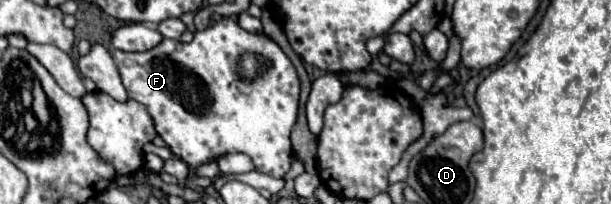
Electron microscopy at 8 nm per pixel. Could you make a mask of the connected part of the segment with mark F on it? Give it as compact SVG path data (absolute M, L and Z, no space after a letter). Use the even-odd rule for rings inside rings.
M222 18L220 22L208 26L202 32L194 34L192 42L180 40L162 40L158 46L146 52L122 52L112 50L116 68L120 72L122 84L128 92L128 98L144 104L154 118L156 132L168 144L172 154L184 160L190 168L198 168L210 160L218 160L226 154L242 152L252 158L258 172L284 178L290 170L294 156L292 156L292 142L290 132L298 120L298 96L300 96L300 82L296 68L288 60L288 56L280 50L280 46L270 40L266 34L252 34L240 28L232 18ZM244 52L258 52L272 62L272 68L258 76L252 82L240 80L236 76L236 60Z

